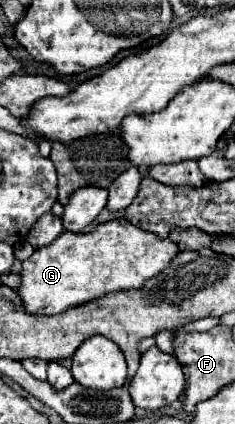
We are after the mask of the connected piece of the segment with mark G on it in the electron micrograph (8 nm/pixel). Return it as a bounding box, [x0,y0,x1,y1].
[16,219,178,315]

